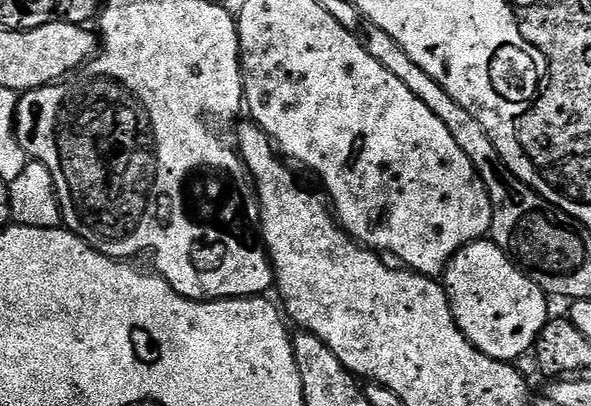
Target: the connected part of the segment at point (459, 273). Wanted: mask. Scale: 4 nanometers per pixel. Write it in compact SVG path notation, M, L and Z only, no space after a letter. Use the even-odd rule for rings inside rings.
M491 239L476 240L473 244L458 250L448 264L448 269L444 271L442 283L456 319L456 325L479 352L495 360L516 362L519 361L519 356L524 356L527 352L529 355L535 349L540 331L548 325L550 319L549 297L536 285L531 275L511 256L507 256L498 245L493 244Z

